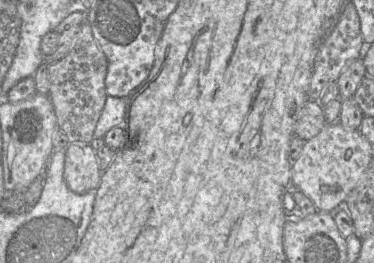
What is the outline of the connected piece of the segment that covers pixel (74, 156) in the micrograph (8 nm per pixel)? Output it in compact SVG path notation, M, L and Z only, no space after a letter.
M73 142L65 149L64 181L72 192L95 192L101 181L96 151L89 143Z

